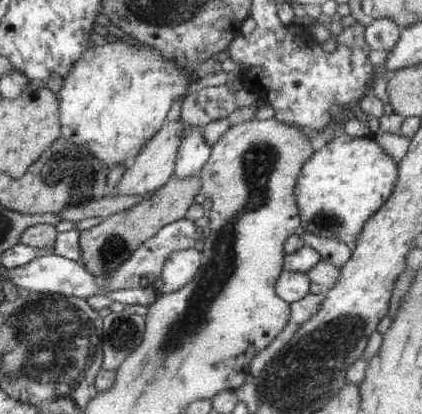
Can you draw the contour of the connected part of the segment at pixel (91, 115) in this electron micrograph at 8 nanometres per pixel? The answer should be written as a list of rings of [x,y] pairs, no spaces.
[[[123,41],[106,42],[84,50],[72,64],[70,74],[63,79],[61,90],[56,93],[60,102],[60,131],[69,143],[86,147],[107,168],[112,170],[118,163],[129,163],[143,146],[166,123],[168,111],[176,101],[182,101],[188,93],[188,79],[176,61],[162,56],[158,48],[142,42],[134,45]]]

